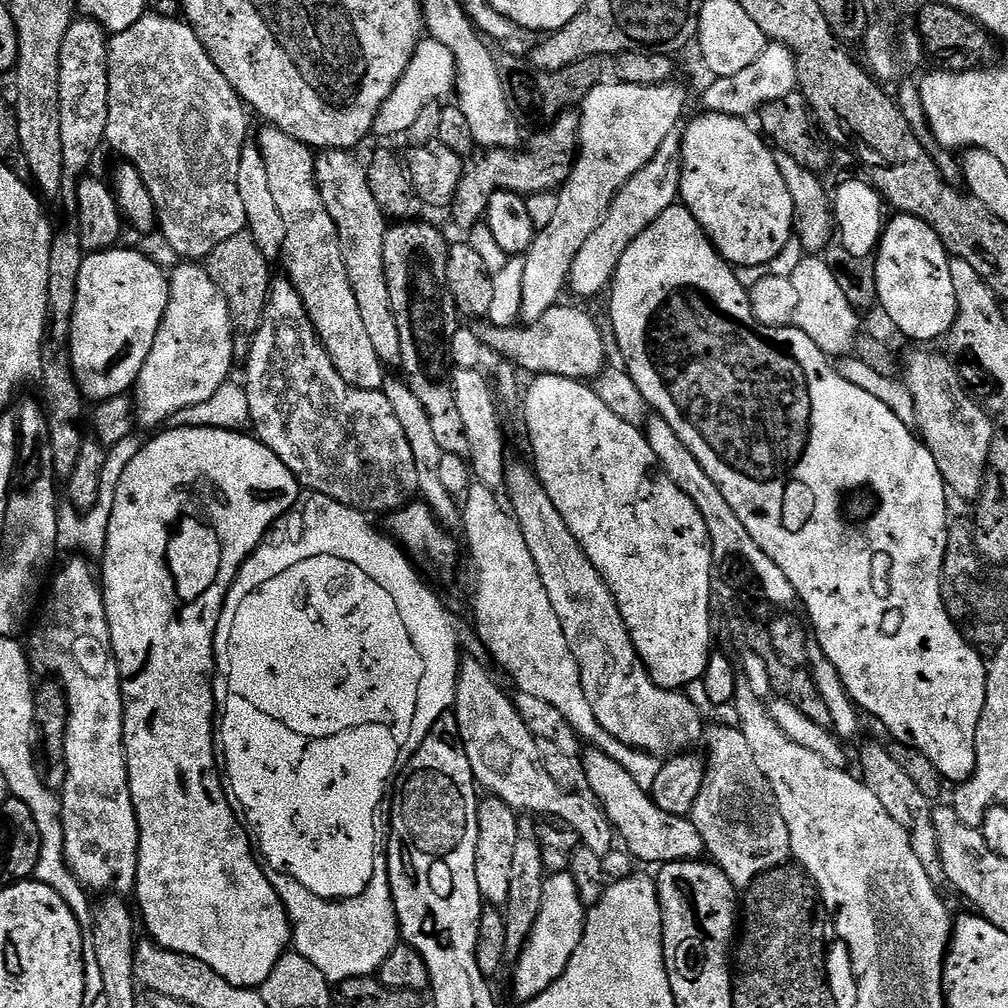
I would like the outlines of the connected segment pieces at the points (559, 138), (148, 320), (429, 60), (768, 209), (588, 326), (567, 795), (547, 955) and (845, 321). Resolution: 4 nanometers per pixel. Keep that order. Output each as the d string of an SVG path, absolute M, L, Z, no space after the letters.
M575 111L560 113L551 121L545 132L540 132L528 144L525 156L516 156L515 151L506 148L494 148L483 153L484 157L476 165L469 167L460 179L456 198L450 211L462 227L468 228L485 219L488 199L495 192L518 192L527 198L537 192L553 192L564 187L568 175L572 172L574 157L578 152L578 133L580 118Z
M115 246L108 248L103 252L89 252L85 255L82 262L82 274L78 274L78 298L74 306L74 318L72 319L72 337L68 343L72 348L72 365L74 366L74 374L76 381L80 387L80 391L84 393L89 401L101 402L112 399L115 396L123 396L133 391L138 374L142 370L142 366L146 362L146 358L150 354L150 346L154 346L154 338L158 334L158 326L164 321L166 314L166 306L168 305L168 289L170 287L169 277L163 272L150 257L144 252L139 252L136 248L122 248L123 246Z
M431 38L421 39L414 50L414 58L410 58L410 66L406 66L406 74L394 86L390 98L382 102L382 110L376 119L374 129L377 136L391 138L403 137L406 130L414 123L414 118L422 114L426 106L443 101L443 96L451 97L456 91L456 59L442 42Z
M705 111L697 120L692 121L688 129L685 130L684 136L680 140L681 146L681 184L679 199L685 208L690 210L690 214L694 214L694 218L702 226L702 230L711 240L717 252L733 266L768 266L772 259L777 258L781 253L786 242L794 237L794 198L790 198L790 190L786 186L786 178L782 178L782 170L778 170L778 162L776 161L776 152L770 147L769 141L755 127L751 128L747 119L738 116L728 116L726 113L716 113Z
M557 306L544 314L542 318L533 320L528 328L520 326L501 326L496 322L480 322L475 330L480 335L485 349L504 356L505 361L511 362L519 369L525 368L537 376L561 376L581 382L595 381L601 372L605 371L604 336L596 325L596 320L588 312L580 308L564 308Z
M465 659L460 665L454 715L466 758L470 758L470 770L485 793L497 796L517 814L537 812L540 818L566 822L578 834L581 845L588 847L596 858L603 858L617 847L618 833L599 803L591 795L562 790L546 774L540 741L518 714L513 697L507 696L476 660Z
M571 871L551 873L544 882L538 922L534 922L530 938L514 962L513 968L516 969L512 972L512 992L521 1002L538 998L538 994L545 992L564 973L584 937L585 919L586 905Z
M816 254L809 255L791 277L794 291L798 294L798 310L792 324L802 329L810 342L823 350L825 356L839 358L853 351L862 320L850 302L846 302L846 294L842 294L842 286L838 286L838 278L834 278L834 270L830 270L827 259L820 258Z

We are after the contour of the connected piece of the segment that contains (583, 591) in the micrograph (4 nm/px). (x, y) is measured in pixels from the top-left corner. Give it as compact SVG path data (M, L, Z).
M509 463L504 470L504 488L508 492L507 503L516 517L522 530L522 538L526 538L526 546L534 557L534 566L538 566L538 574L542 578L542 586L546 586L546 594L550 594L550 602L554 606L554 614L558 614L558 622L562 622L562 634L566 634L566 642L578 662L578 670L582 674L582 688L586 690L586 698L594 709L594 718L618 742L636 749L637 752L649 752L651 756L661 758L683 753L700 736L704 724L700 721L701 709L694 706L691 695L680 690L663 688L652 681L652 675L642 662L630 634L626 630L626 622L618 610L618 602L606 586L602 574L586 558L586 550L570 534L570 526L558 514L554 502L550 502L550 494L546 494L539 476L531 467L524 464Z

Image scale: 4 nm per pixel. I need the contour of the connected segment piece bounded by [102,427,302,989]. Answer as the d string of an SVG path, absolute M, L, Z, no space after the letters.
M169 427L169 428L168 428L168 429L167 429L167 430L164 430L164 431L161 431L161 432L160 432L160 433L159 433L159 434L156 434L156 435L160 435L160 434L161 434L161 436L156 436L156 437L154 437L154 438L153 438L153 440L152 440L152 441L150 441L150 442L149 442L149 444L147 444L147 443L145 443L145 444L144 444L144 445L143 445L143 446L141 446L141 448L140 448L140 449L139 449L139 450L138 450L138 454L137 454L137 456L135 456L135 458L134 458L134 462L130 462L130 466L126 466L126 471L124 471L124 472L123 472L123 474L122 474L122 482L118 482L118 494L114 494L114 510L113 510L113 511L112 511L112 513L111 513L111 514L110 514L110 518L109 518L109 519L108 519L108 533L107 533L107 534L106 534L106 542L105 542L105 543L104 543L104 544L103 544L103 546L104 546L104 554L103 554L103 557L102 557L102 563L104 563L104 576L103 576L103 572L102 572L102 587L103 587L103 589L104 589L104 605L105 605L105 606L106 606L106 618L107 618L107 619L108 619L108 625L109 625L109 626L110 626L110 638L111 638L111 639L112 639L112 649L113 649L113 650L114 650L114 654L115 654L115 655L116 655L116 661L117 661L117 662L118 662L118 670L119 670L119 671L120 671L120 693L122 693L122 695L123 695L123 696L124 696L124 753L125 753L125 754L126 754L126 762L127 762L127 763L128 763L128 781L129 781L129 782L130 782L130 794L131 794L131 795L132 795L132 801L133 801L133 802L134 802L134 810L135 810L135 811L136 811L136 817L137 817L137 818L138 818L138 826L139 826L139 827L140 827L140 861L139 861L139 862L138 862L138 874L137 874L137 875L136 875L136 887L135 887L135 889L134 889L134 897L135 897L135 896L136 896L136 900L137 900L137 902L138 902L138 903L140 903L140 912L141 912L141 913L140 913L140 912L139 912L139 915L140 915L140 916L141 916L141 917L142 917L142 924L143 924L143 927L144 927L144 924L145 924L145 926L146 926L146 927L148 927L148 932L149 932L149 933L148 933L148 932L147 932L147 935L148 935L148 936L149 936L149 937L151 937L151 939L152 939L152 940L153 940L153 941L155 941L155 943L157 943L157 944L159 944L159 945L160 945L160 947L162 947L162 948L165 948L165 949L166 949L166 950L170 950L170 951L171 951L171 952L177 952L177 953L178 953L178 954L186 954L186 955L187 955L187 956L189 956L189 957L190 957L190 958L198 958L198 959L199 959L199 960L201 960L201 961L202 961L202 962L206 962L206 966L210 966L210 970L214 970L214 971L215 971L215 972L217 972L217 973L218 973L218 974L219 974L219 976L221 976L221 977L222 977L222 978L226 978L226 982L230 982L230 983L231 983L231 984L233 984L233 985L234 985L234 986L238 986L238 987L239 987L239 988L255 988L255 989L259 989L259 987L260 987L260 985L262 985L262 984L264 984L264 983L265 983L265 982L266 982L266 978L270 978L270 970L274 970L274 966L275 966L275 965L276 965L276 963L277 963L277 962L279 962L279 960L280 960L280 959L282 959L282 958L283 958L283 956L284 956L284 954L285 954L285 952L287 952L287 951L289 951L289 948L290 948L290 945L291 945L291 944L292 944L292 923L291 923L291 922L289 922L289 921L288 921L288 912L287 912L287 910L286 910L286 909L285 909L285 908L284 908L284 903L282 903L282 901L280 901L280 896L279 896L279 895L278 895L278 893L276 893L276 888L275 888L275 886L273 886L273 885L272 885L272 884L271 884L271 883L270 883L270 881L268 881L268 873L267 873L267 871L265 871L265 869L264 869L264 868L262 868L262 867L261 867L261 863L260 863L260 861L259 861L259 859L258 859L258 856L257 856L257 853L256 853L256 852L254 852L254 851L253 851L253 848L252 848L252 842L251 842L251 839L250 839L250 837L249 837L249 836L248 836L248 834L247 834L247 831L246 831L246 830L245 830L245 828L244 828L244 827L243 827L243 825L242 825L242 824L241 824L241 820L240 820L240 819L239 819L239 817L238 817L238 816L237 816L237 815L236 815L236 812L235 812L235 811L234 811L234 809L232 809L232 806L231 806L231 803L230 803L230 802L229 802L229 800L228 800L228 796L227 796L227 794L226 794L226 792L225 792L225 791L224 791L224 782L223 782L223 779L222 779L222 772L221 772L221 769L220 769L220 768L219 768L219 767L218 767L218 765L217 765L217 763L216 763L216 745L217 745L217 739L216 739L216 737L215 737L215 735L214 735L214 721L215 721L215 720L216 720L216 718L217 718L217 716L218 716L218 709L217 709L217 707L216 707L216 689L215 689L215 687L214 687L214 677L215 677L215 675L216 675L216 627L217 627L217 626L218 626L218 622L219 622L219 621L220 621L220 615L221 615L221 614L222 614L222 610L223 610L223 609L224 609L224 603L225 603L225 602L226 602L226 598L227 598L227 597L228 597L228 592L229 592L229 591L230 591L230 590L231 590L231 589L232 589L232 584L233 584L233 583L234 583L234 581L235 581L235 580L236 580L236 576L237 576L237 575L238 575L238 574L239 574L239 572L240 572L240 567L242 567L242 565L244 565L244 564L245 564L245 563L246 563L246 561L247 561L247 560L248 560L248 558L249 558L249 556L251 556L251 555L252 555L252 551L253 551L253 550L255 550L255 549L256 549L256 547L258 547L258 545L259 545L259 544L261 544L261 542L263 542L263 540L264 540L264 535L266 535L266 533L267 533L267 532L269 532L269 530L270 530L270 529L271 529L271 528L272 528L272 526L273 526L273 524L275 524L275 523L276 523L276 521L277 521L277 520L279 520L279 519L280 519L280 517L281 517L281 516L284 516L284 515L286 515L286 514L287 514L287 513L288 513L288 511L289 511L289 510L291 510L291 508L293 508L293 507L294 507L294 505L296 505L296 504L297 504L297 503L298 503L298 501L299 501L299 500L300 500L300 499L301 499L301 496L302 496L302 485L301 485L301 483L300 483L300 481L299 481L299 480L297 480L297 479L296 479L296 476L295 476L295 474L293 474L293 472L291 472L291 471L290 471L290 469L288 469L288 468L287 468L287 466L286 466L286 465L285 465L285 464L284 464L284 463L283 463L283 462L282 462L282 458L278 458L278 454L274 454L274 450L270 450L270 449L269 449L269 448L267 448L267 446L265 446L265 445L264 445L264 443L263 443L263 442L261 442L261 440L258 440L258 439L256 439L256 437L255 437L255 435L252 435L252 434L245 434L245 433L244 433L244 432L233 432L233 431L232 431L232 430L230 430L230 429L220 429L220 428L173 428L173 427Z

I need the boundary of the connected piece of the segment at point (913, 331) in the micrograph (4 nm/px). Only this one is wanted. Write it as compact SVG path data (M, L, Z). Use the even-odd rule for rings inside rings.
M903 214L893 215L893 220L883 225L882 235L878 241L878 251L876 252L876 277L878 278L878 304L886 308L887 313L894 320L895 326L901 337L909 336L912 340L936 340L947 337L948 331L954 326L956 321L956 299L954 298L954 282L950 279L950 253L944 249L944 243L938 238L938 234L929 224L922 222L913 216Z

